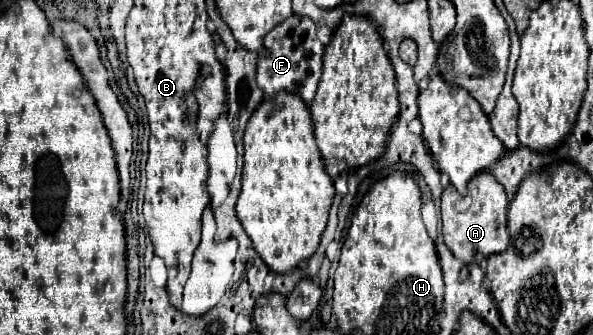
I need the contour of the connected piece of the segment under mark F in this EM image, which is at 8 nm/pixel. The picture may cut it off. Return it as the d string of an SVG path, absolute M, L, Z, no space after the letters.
M290 16L272 28L270 34L264 38L264 48L258 52L258 66L256 66L256 80L258 86L264 90L266 98L274 98L278 92L294 92L306 104L314 100L318 80L322 74L322 56L324 46L316 36L316 24L304 16Z

